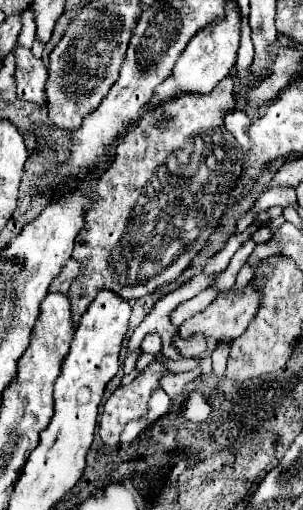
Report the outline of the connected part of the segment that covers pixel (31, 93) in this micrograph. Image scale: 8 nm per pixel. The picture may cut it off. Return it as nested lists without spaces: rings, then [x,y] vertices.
[[[16,49],[16,93],[20,101],[30,101],[36,105],[46,105],[44,83],[48,71],[42,59],[34,59],[30,49]]]

